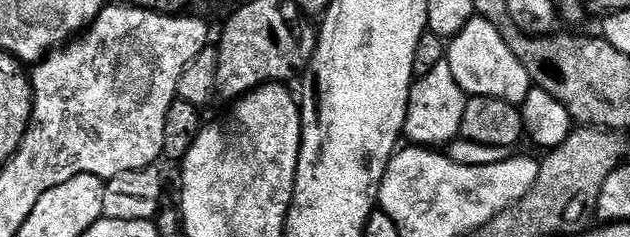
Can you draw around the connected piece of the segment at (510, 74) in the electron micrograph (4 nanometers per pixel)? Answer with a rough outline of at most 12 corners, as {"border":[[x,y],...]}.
{"border":[[486,19],[446,46],[465,95],[520,106],[526,68]]}

